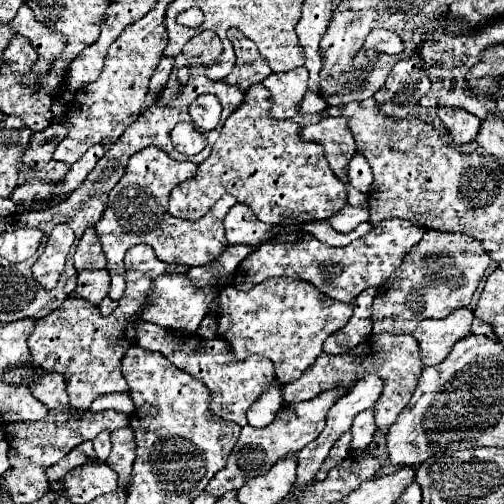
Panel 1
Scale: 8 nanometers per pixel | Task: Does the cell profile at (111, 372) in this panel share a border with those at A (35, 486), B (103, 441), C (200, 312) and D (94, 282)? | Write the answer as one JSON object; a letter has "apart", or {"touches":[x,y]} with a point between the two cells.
{"A":{"touches":[66,390]},"B":"apart","C":{"touches":[151,285]},"D":{"touches":[85,300]}}

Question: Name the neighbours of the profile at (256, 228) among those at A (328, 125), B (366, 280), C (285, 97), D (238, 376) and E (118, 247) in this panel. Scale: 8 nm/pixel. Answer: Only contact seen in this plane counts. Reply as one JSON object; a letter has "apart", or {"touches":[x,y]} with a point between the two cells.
{"A":"apart","B":{"touches":[278,234]},"C":"apart","D":"apart","E":{"touches":[224,226]}}

